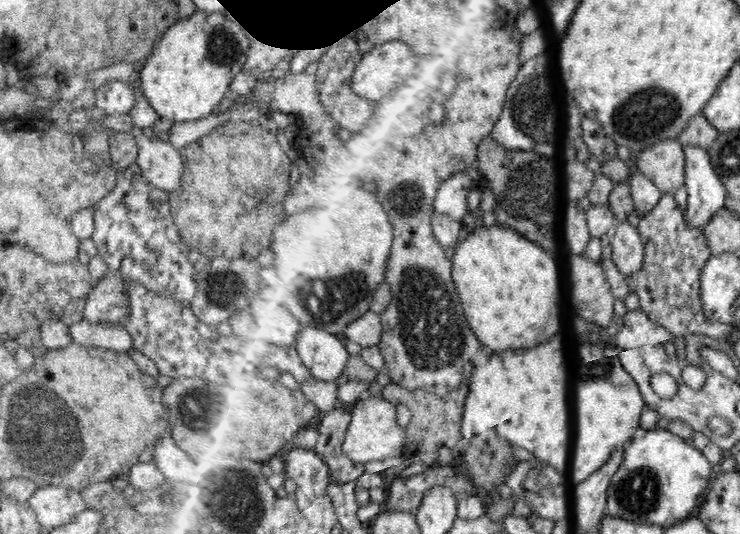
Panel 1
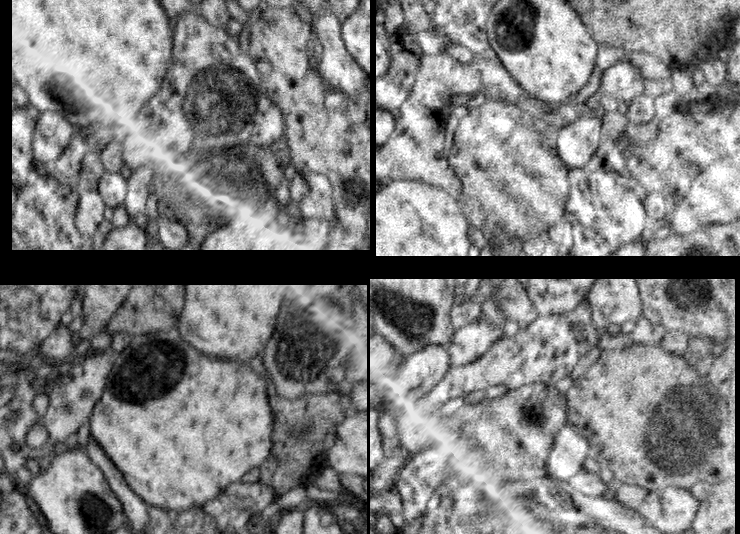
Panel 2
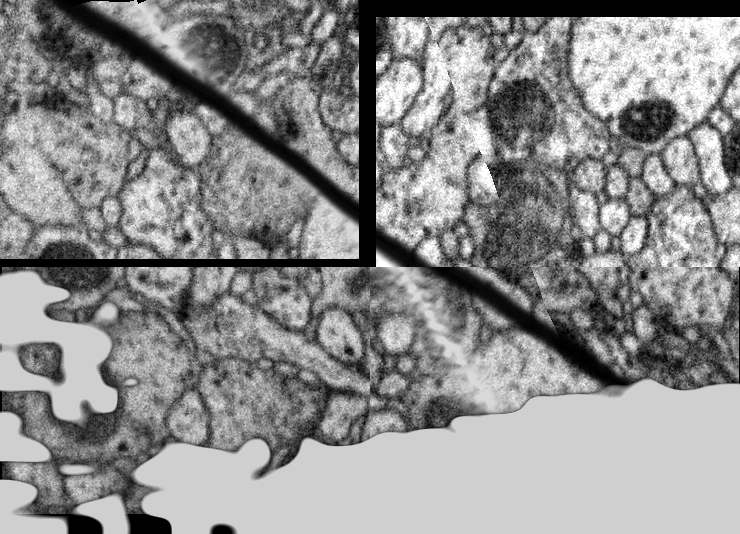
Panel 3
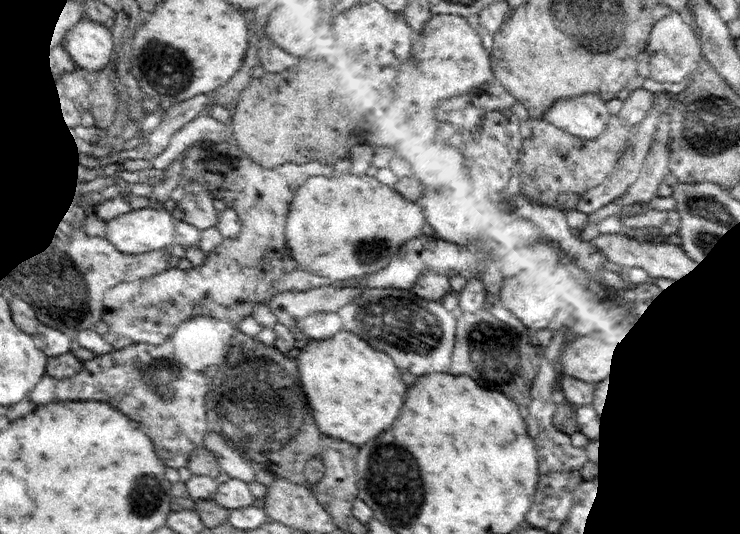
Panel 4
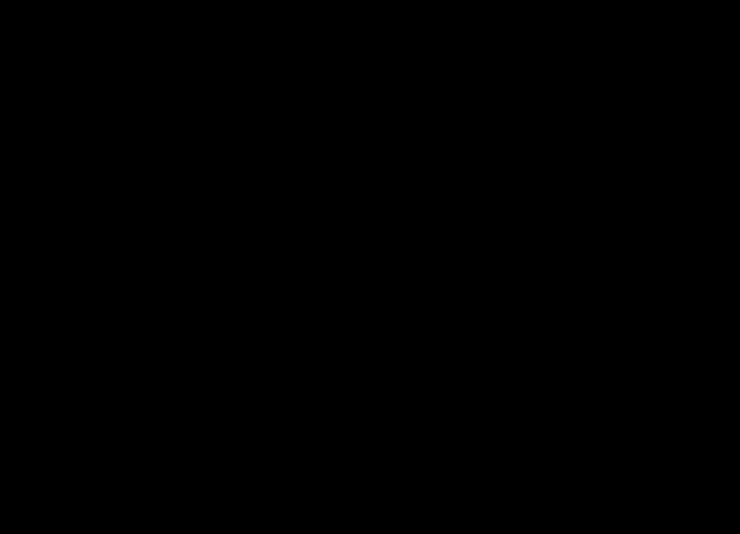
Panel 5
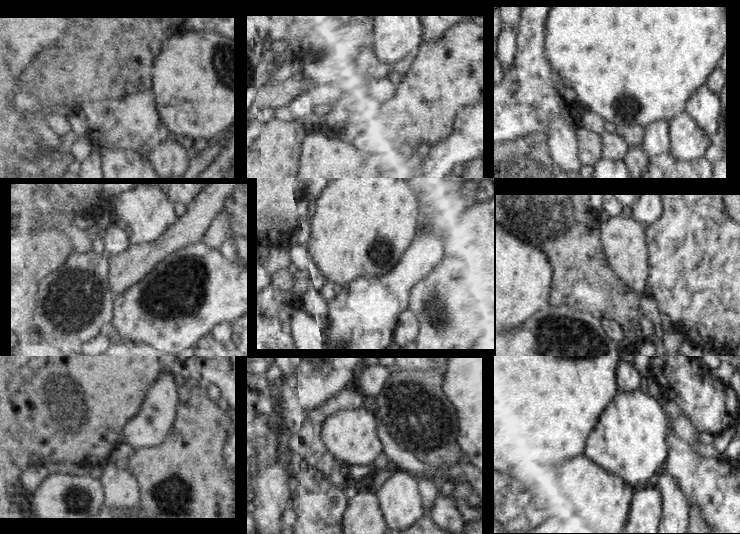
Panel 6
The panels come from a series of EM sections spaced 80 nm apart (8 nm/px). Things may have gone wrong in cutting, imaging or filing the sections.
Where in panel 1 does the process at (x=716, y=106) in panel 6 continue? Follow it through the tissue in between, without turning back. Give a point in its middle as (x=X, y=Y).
(x=707, y=195)

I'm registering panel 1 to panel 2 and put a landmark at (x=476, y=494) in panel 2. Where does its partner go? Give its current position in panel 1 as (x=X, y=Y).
(x=247, y=491)

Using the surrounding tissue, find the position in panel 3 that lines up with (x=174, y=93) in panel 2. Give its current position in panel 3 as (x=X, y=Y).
(x=570, y=105)

